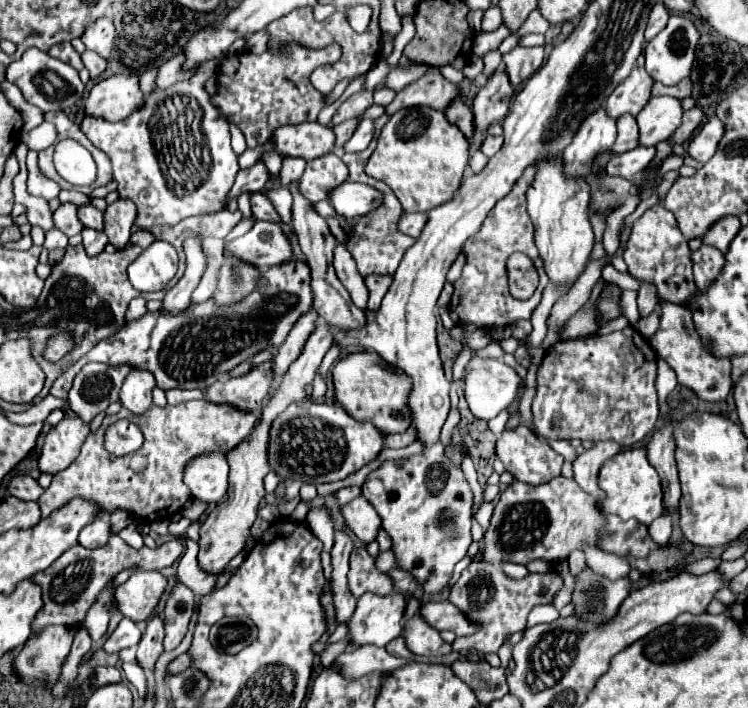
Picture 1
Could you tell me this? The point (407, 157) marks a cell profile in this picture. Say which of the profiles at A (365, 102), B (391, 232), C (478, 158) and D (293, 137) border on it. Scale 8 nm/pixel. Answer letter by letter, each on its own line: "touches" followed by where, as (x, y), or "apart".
A: apart
B: touches (381, 180)
C: touches (469, 158)
D: apart

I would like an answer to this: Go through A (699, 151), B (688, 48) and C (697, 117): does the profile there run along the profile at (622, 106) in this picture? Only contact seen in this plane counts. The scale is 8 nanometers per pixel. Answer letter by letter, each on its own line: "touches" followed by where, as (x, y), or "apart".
A: apart
B: touches (648, 74)
C: apart

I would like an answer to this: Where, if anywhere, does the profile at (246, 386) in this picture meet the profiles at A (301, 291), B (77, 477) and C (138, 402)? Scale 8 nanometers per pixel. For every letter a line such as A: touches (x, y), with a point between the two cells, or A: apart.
A: touches (212, 384)
B: touches (229, 405)
C: apart

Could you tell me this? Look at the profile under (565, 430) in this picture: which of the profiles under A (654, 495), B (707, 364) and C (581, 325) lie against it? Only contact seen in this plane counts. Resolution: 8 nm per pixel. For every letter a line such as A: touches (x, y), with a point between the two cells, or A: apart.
A: touches (631, 446)
B: touches (653, 349)
C: touches (578, 338)

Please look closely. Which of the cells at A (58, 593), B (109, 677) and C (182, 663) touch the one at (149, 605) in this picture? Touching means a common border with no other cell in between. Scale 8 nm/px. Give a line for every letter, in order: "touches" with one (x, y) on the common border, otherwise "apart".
A: touches (148, 570)
B: apart
C: apart

